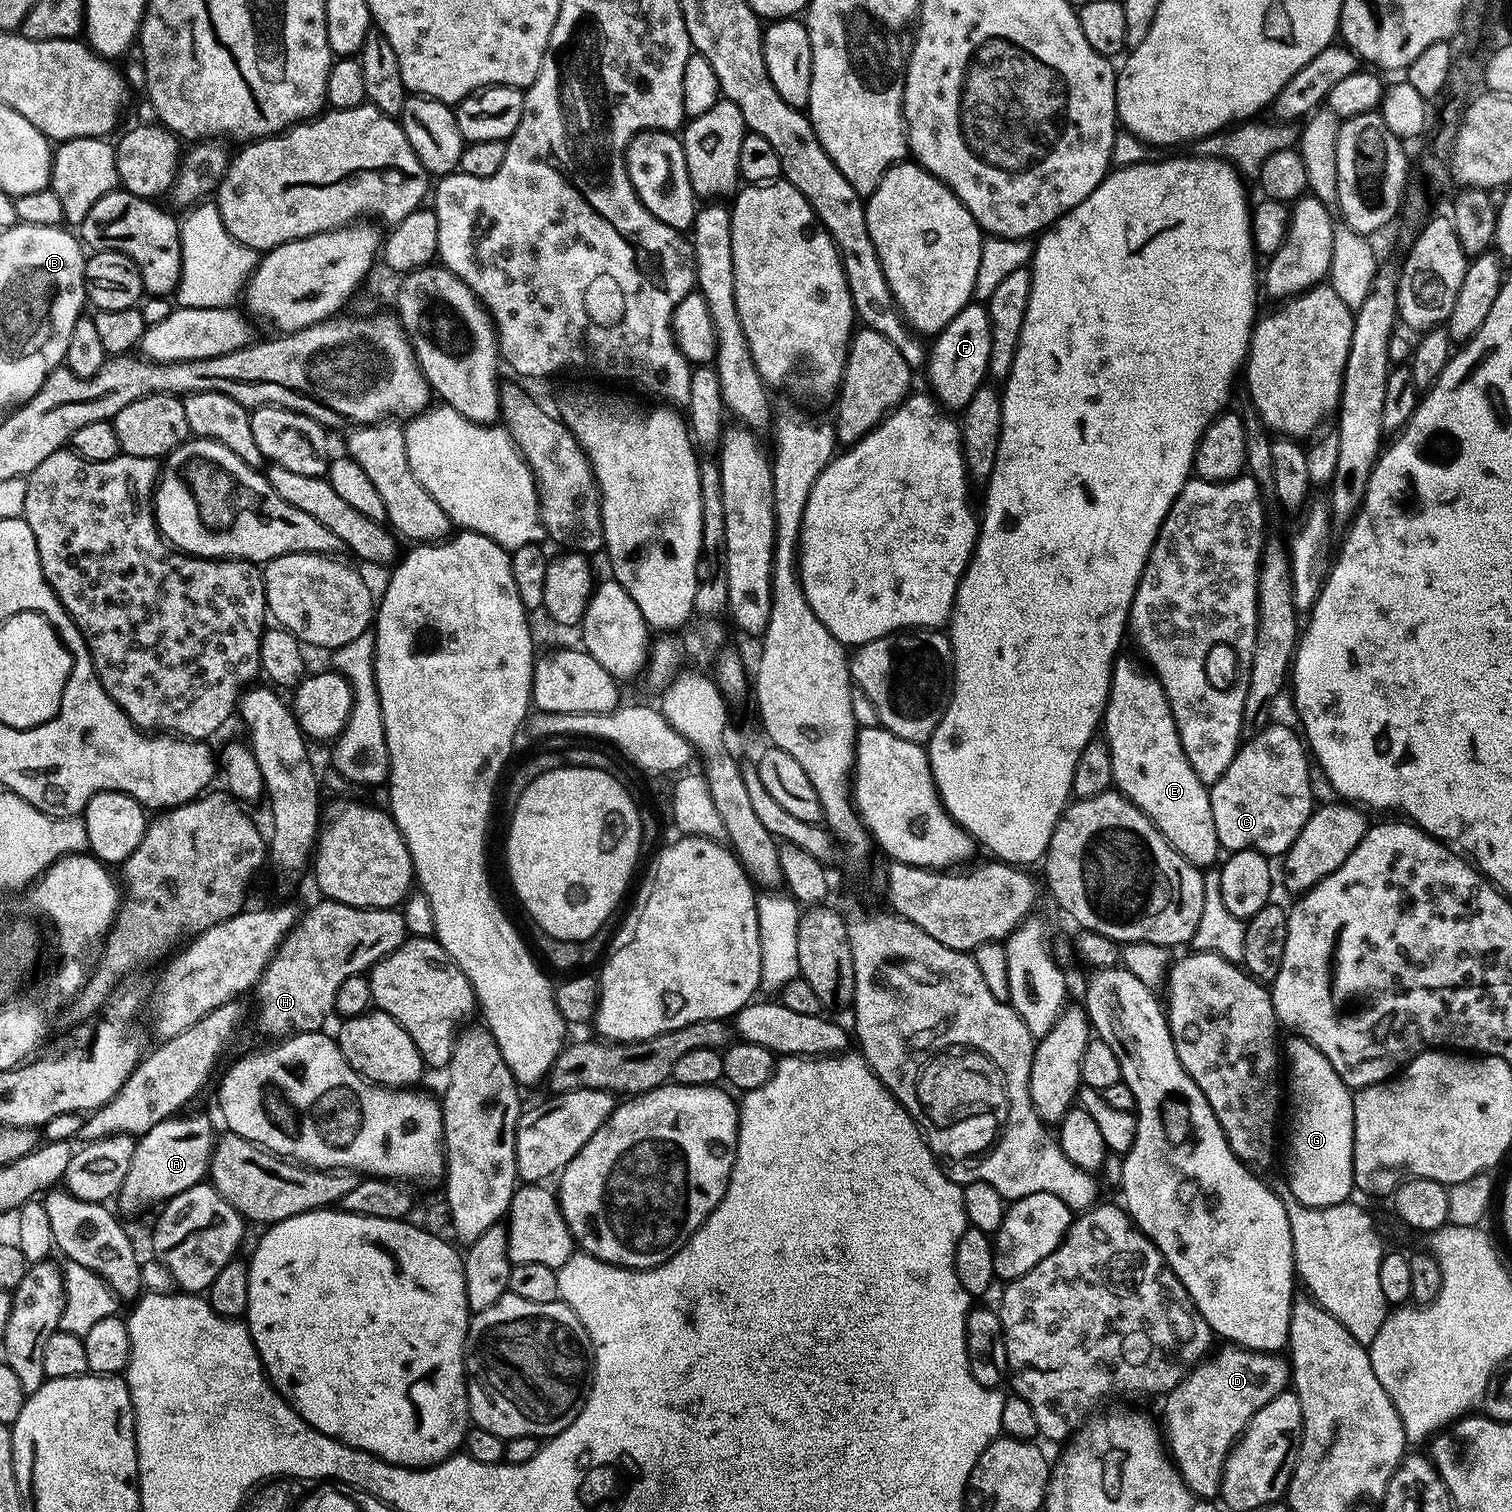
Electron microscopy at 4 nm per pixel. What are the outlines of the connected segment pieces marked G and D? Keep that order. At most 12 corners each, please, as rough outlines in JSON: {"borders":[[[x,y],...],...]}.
{"borders":[[[1308,1040],[1288,1055],[1288,1188],[1355,1191],[1353,1089]],[[1224,1346],[1163,1397],[1162,1439],[1212,1498],[1232,1445],[1290,1384],[1271,1352]]]}

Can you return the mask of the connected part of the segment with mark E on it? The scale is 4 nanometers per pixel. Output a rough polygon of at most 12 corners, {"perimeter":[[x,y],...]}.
{"perimeter":[[1112,665],[1115,791],[1204,870],[1222,852],[1162,686]]}

